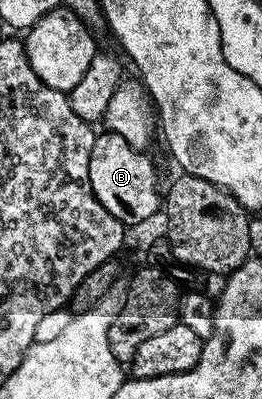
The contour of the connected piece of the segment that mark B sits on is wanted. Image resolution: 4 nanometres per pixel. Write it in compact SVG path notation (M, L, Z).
M102 130L94 137L92 154L88 158L88 182L92 186L92 194L96 194L100 206L104 206L104 210L108 210L108 214L112 214L112 218L119 220L123 226L142 224L145 220L152 219L157 212L159 215L164 204L160 190L158 194L158 172L146 155L147 153L143 149L128 146L128 142L124 142L124 138L120 138L120 134Z

